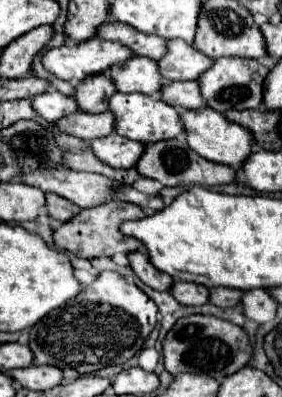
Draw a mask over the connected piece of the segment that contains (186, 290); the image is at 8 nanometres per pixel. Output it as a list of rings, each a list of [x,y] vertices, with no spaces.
[[[174,282],[172,294],[184,306],[202,306],[210,300],[208,288],[202,288],[202,284],[190,284],[190,282]]]

